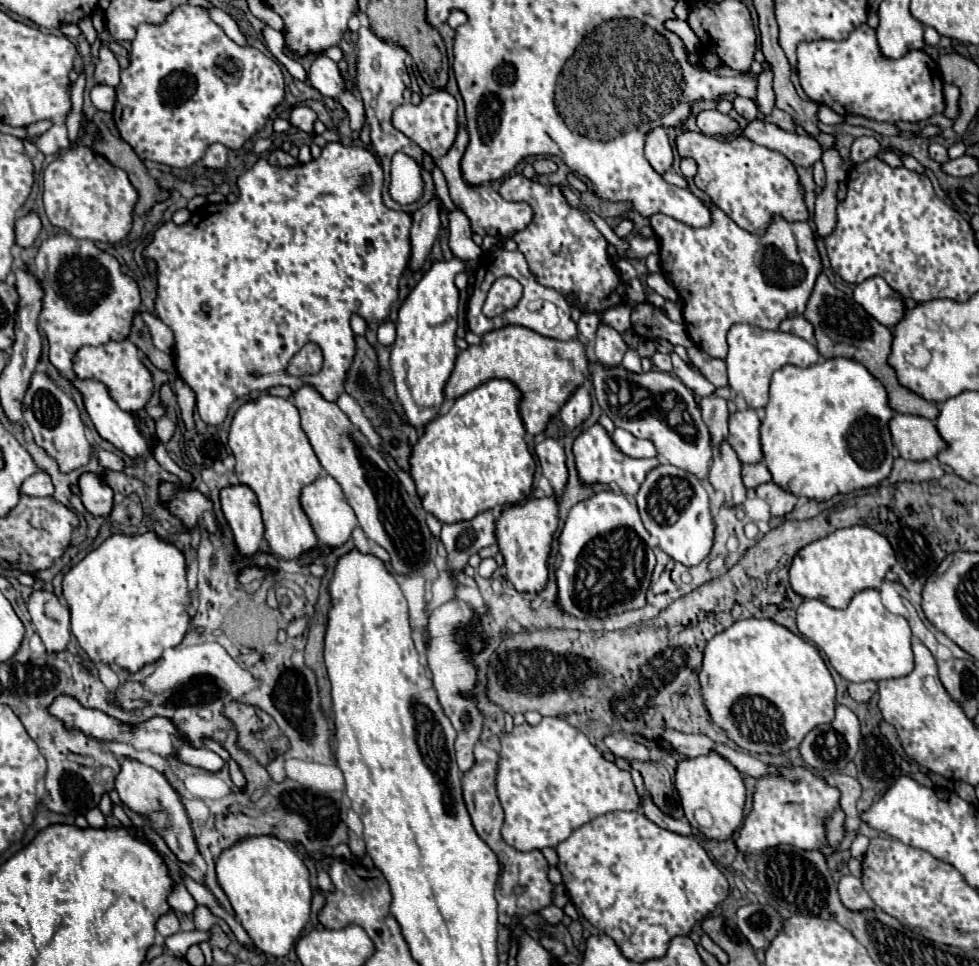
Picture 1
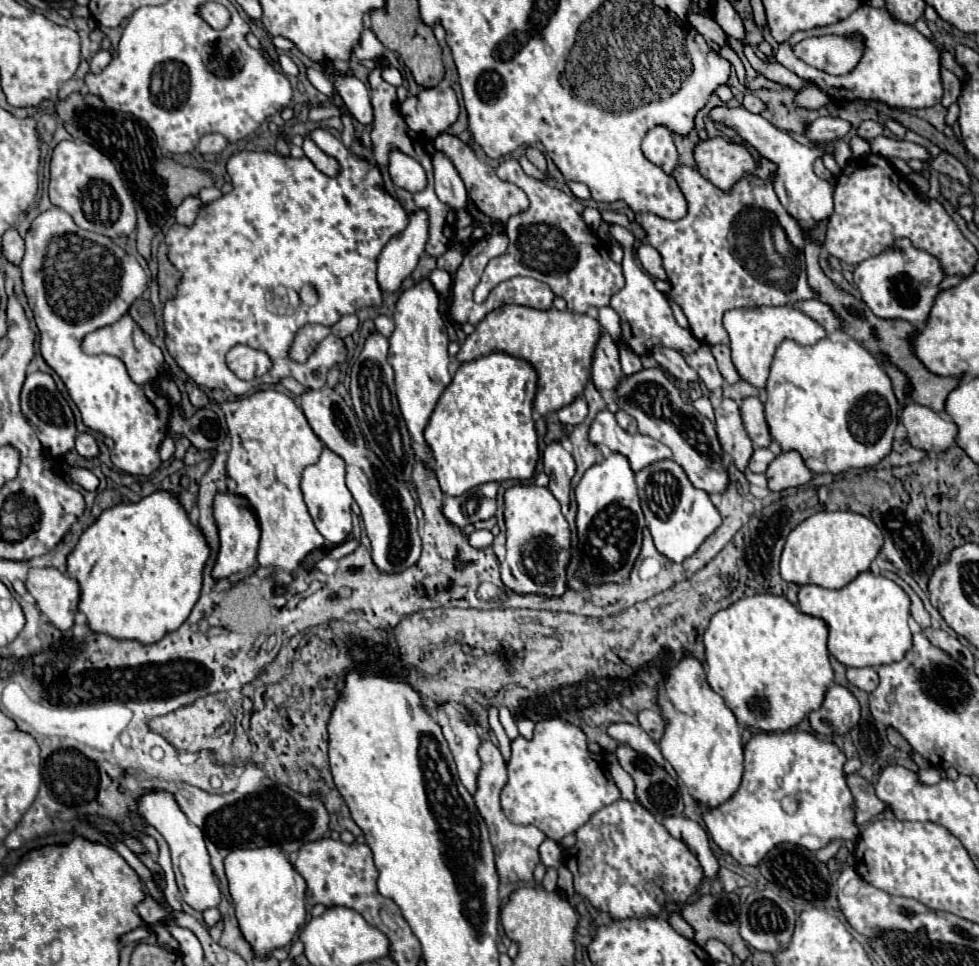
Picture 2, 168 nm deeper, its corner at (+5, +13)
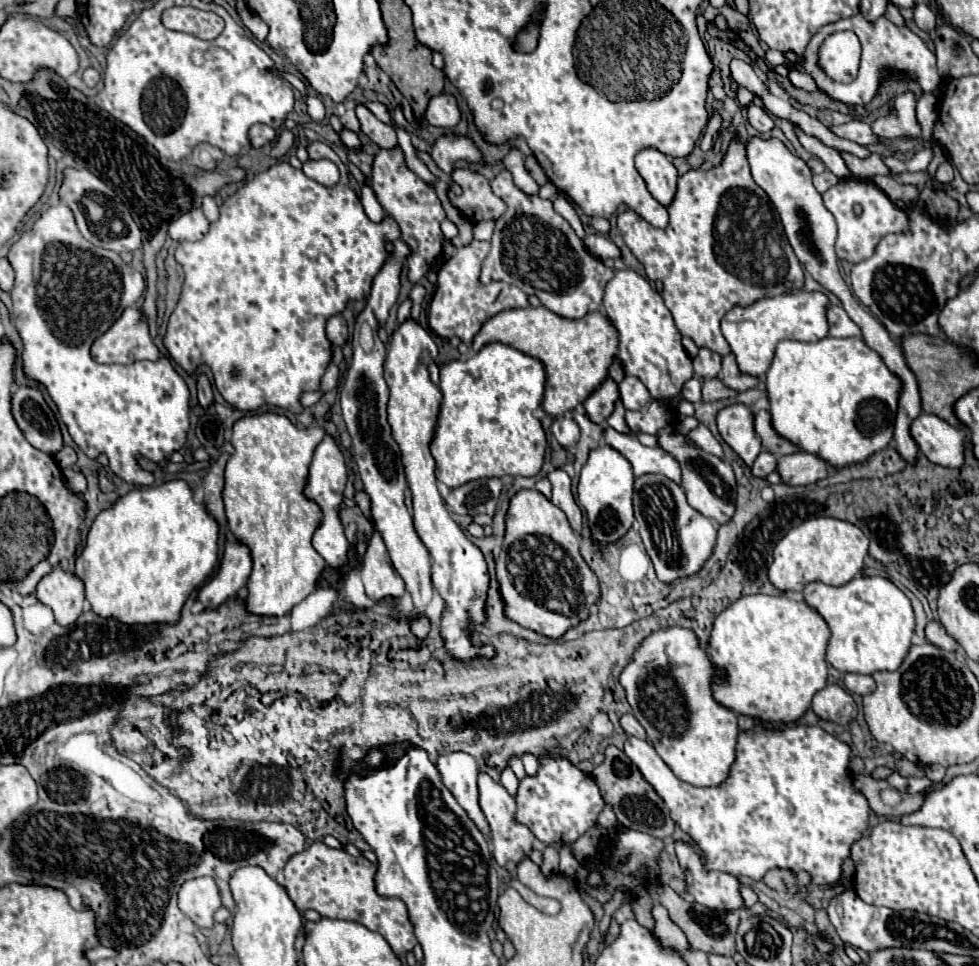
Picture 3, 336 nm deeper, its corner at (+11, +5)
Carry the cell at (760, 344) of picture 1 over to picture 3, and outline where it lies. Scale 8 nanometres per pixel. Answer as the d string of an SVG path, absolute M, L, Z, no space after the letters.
M801 290L795 294L777 296L777 298L763 298L747 308L735 306L733 310L729 310L721 320L721 332L731 346L731 352L737 358L739 370L755 378L765 378L775 354L775 346L781 340L817 342L825 338L829 328L825 320L827 304L829 300L825 294Z

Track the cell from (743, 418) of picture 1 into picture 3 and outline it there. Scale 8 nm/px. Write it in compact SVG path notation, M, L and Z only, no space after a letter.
M757 410L753 414L753 418L755 418L755 432L757 432L759 440L761 440L763 450L767 450L767 452L771 452L775 456L797 452L797 446L793 446L789 440L775 434L775 430L771 426L771 418L769 418L769 414L765 416L765 410Z

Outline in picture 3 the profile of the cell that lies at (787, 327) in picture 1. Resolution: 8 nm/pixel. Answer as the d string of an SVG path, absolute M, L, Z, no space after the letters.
M827 306L827 322L829 322L829 336L833 338L857 338L861 336L861 330L857 324L851 322L851 318L845 314L841 306Z

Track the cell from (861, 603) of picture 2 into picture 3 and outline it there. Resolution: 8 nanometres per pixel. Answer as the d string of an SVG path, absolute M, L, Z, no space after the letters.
M859 574L839 588L811 582L803 590L803 598L831 630L827 662L835 670L843 674L873 674L879 670L897 670L901 666L911 646L915 616L909 598L891 580Z

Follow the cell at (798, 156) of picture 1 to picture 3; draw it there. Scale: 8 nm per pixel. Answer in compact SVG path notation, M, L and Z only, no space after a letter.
M853 120L853 122L841 124L841 126L829 126L829 130L835 132L839 138L847 138L847 140L853 140L863 146L871 146L877 142L877 138L873 138L871 126L861 120Z

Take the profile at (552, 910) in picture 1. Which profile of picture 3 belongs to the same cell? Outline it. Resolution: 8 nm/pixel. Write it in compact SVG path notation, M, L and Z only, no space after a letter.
M547 846L545 848L545 852L543 852L543 856L545 856L545 860L543 860L543 864L541 864L541 874L543 876L551 876L551 874L557 874L559 872L559 852L557 852L557 848L553 848L553 846Z

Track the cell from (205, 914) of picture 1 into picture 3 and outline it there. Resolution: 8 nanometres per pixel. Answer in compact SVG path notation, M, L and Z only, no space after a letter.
M213 878L187 880L179 890L179 908L199 928L213 928L213 912L221 908L221 898Z

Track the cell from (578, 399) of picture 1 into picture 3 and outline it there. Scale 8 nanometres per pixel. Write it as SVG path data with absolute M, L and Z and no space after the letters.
M569 416L555 418L551 424L551 432L563 448L569 448L579 440L579 424Z

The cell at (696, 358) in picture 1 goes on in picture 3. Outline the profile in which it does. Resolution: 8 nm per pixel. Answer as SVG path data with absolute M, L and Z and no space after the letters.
M733 354L723 356L723 368L721 368L721 372L719 372L719 380L721 380L727 388L733 388L733 390L737 390L737 392L755 388L755 384L757 384L757 378L749 378L747 374L741 374L741 372L737 370L737 362L735 362Z

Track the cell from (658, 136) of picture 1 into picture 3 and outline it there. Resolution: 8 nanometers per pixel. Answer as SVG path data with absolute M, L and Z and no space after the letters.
M643 148L635 158L635 166L653 198L663 206L669 206L677 190L677 168L673 162L655 148Z

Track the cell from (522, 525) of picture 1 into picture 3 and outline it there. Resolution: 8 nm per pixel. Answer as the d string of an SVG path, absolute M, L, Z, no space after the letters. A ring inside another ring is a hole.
M519 490L505 516L503 556L497 560L497 582L505 602L505 616L549 638L561 638L571 626L585 620L599 598L597 576L579 554L579 540L565 514L537 490ZM563 574L563 604L549 604Z

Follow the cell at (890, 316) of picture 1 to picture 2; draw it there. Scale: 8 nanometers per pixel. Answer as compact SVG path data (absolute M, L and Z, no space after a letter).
M897 238L891 250L885 250L865 262L861 262L855 272L853 280L863 296L863 302L871 308L877 318L887 320L907 320L915 326L923 326L929 318L931 306L935 296L941 292L939 284L943 282L945 272L941 262L927 254L925 250L917 250L909 240Z

